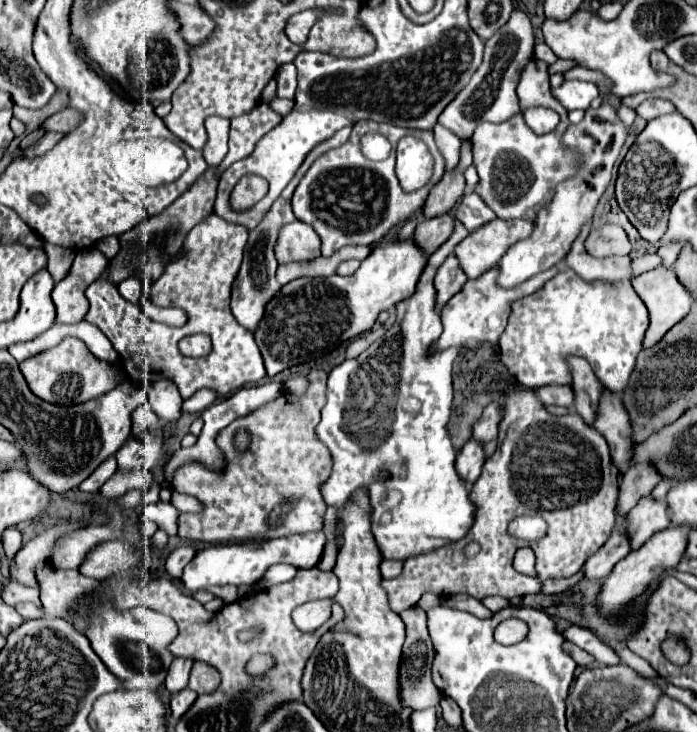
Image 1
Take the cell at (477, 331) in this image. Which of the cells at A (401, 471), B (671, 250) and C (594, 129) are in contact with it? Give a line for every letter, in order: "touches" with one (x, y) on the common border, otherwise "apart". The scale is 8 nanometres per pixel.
A: touches (439, 337)
B: apart
C: touches (524, 280)

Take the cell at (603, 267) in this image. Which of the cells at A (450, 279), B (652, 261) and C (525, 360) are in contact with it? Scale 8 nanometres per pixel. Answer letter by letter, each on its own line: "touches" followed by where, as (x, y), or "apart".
A: apart
B: touches (631, 267)
C: touches (597, 280)

